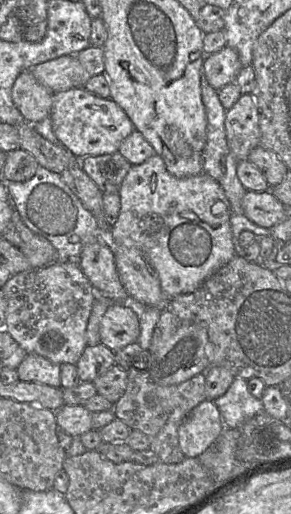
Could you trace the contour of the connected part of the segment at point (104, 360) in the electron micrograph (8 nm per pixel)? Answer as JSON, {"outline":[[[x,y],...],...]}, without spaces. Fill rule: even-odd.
{"outline":[[[104,344],[87,345],[76,363],[79,381],[93,382],[115,365],[115,352]]]}

